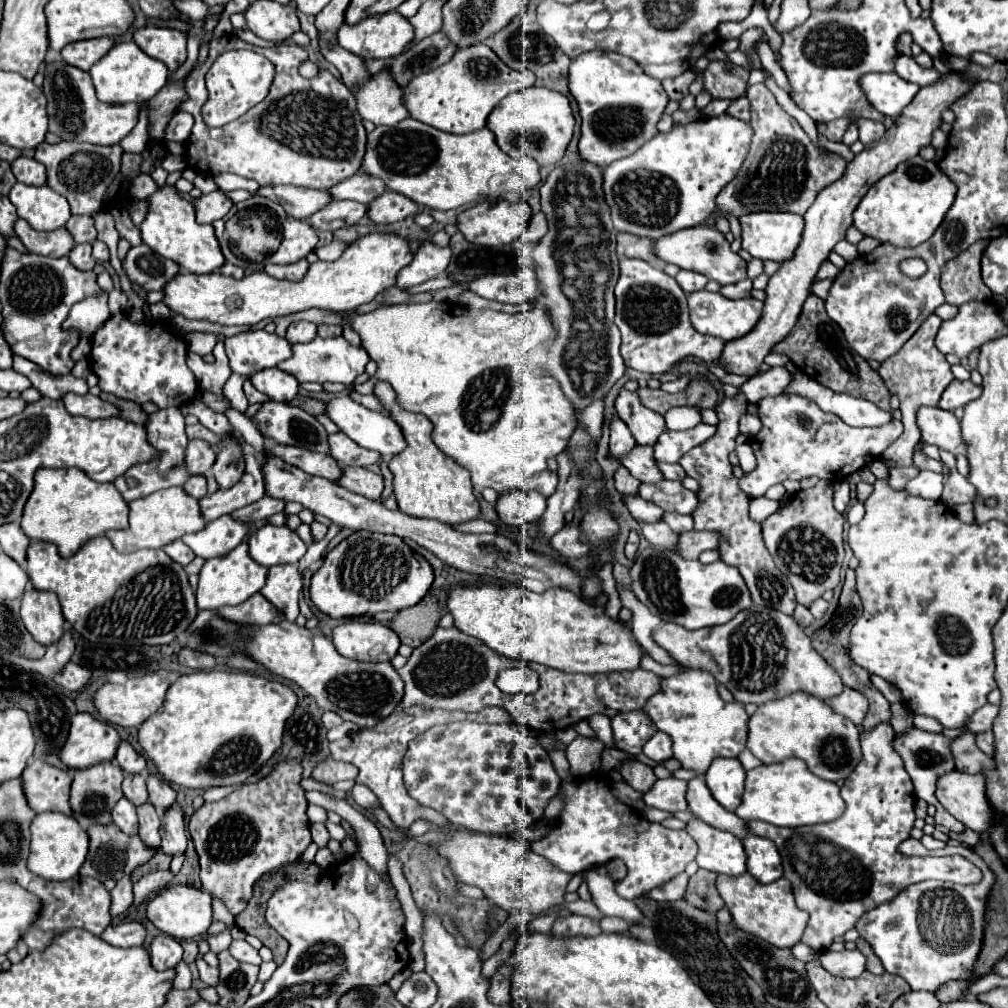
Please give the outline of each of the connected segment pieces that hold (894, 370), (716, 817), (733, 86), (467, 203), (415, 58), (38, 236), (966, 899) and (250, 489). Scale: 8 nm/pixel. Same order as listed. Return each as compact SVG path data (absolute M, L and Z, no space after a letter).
M936 314L928 316L922 322L922 326L918 328L918 332L912 336L912 340L908 340L900 348L900 352L896 352L888 360L884 360L880 364L880 370L878 370L880 376L882 376L882 380L886 382L888 390L900 398L900 410L902 410L904 434L894 444L890 444L886 448L886 452L882 454L882 458L886 458L886 462L892 462L894 468L910 466L912 464L914 446L920 442L920 428L916 424L916 412L918 412L918 408L920 406L938 406L944 388L954 378L952 372L950 372L950 364L948 364L946 356L934 344L934 338L938 334L940 324L942 324L942 318L938 318Z
M694 778L688 782L688 794L686 794L686 800L688 800L688 808L690 812L704 820L706 824L718 828L718 830L724 830L724 832L730 832L734 834L736 838L744 838L748 834L748 826L742 818L738 818L734 812L728 812L724 810L716 800L714 796L710 794L708 786L704 784L704 778Z
M712 62L704 70L704 88L712 94L712 98L740 98L746 92L750 70L744 66L726 68L722 62Z
M414 118L402 120L398 126L376 126L374 132L368 134L366 158L362 170L370 176L382 178L386 186L394 192L408 196L424 208L432 210L452 210L452 208L472 207L482 200L500 198L506 192L524 192L540 184L540 168L532 158L512 158L504 154L494 142L494 134L488 128L454 136L448 132L440 132L428 124L422 124Z
M436 32L396 58L368 60L366 64L370 74L376 74L388 68L396 78L396 82L400 84L400 88L404 88L408 80L412 80L414 76L446 64L454 56L454 52L456 52L456 44L450 38L446 38L444 32Z
M18 220L14 226L18 238L32 254L44 254L52 258L68 256L68 252L76 246L72 234L66 228L58 228L54 232L38 232L26 220Z
M908 838L898 846L904 856L948 856L960 854L972 864L980 866L984 878L978 886L918 882L900 890L890 902L866 912L856 930L872 946L886 972L904 978L912 990L936 992L948 980L974 980L974 964L978 960L984 938L984 916L988 912L988 894L994 886L994 872L976 854L962 844L946 844L942 850L926 850L920 840Z
M240 438L240 442L244 444L242 448L242 456L246 460L244 474L240 482L234 484L230 490L218 490L216 494L200 500L202 518L206 522L212 522L222 514L230 514L238 508L244 508L264 496L264 478L260 470L260 460L254 456L256 454L254 448L244 438Z

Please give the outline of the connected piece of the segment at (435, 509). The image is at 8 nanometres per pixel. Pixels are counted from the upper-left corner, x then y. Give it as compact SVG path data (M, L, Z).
M378 382L374 388L374 394L384 402L384 406L390 410L392 418L402 426L406 434L406 450L392 458L390 470L394 474L394 496L398 500L398 506L404 514L414 518L434 518L448 526L456 526L468 520L476 520L480 516L480 502L474 496L470 472L462 470L456 462L450 462L442 450L432 440L434 424L424 414L414 414L404 410L398 400L396 392L390 384Z

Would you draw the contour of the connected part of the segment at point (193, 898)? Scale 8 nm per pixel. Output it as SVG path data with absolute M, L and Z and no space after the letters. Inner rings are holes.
M172 884L154 894L154 898L148 902L148 920L162 932L174 938L194 938L206 934L210 922L212 922L212 896L208 892L196 890L194 886L186 884Z

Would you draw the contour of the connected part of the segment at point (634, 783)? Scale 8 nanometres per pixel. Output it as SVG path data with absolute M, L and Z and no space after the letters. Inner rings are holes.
M630 760L630 762L622 764L620 772L622 772L624 780L626 780L634 790L638 790L638 792L642 792L642 794L648 792L648 790L654 786L654 782L656 782L654 770L652 770L650 766L646 766L646 764L638 762L638 760Z

